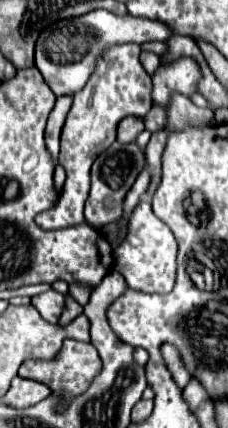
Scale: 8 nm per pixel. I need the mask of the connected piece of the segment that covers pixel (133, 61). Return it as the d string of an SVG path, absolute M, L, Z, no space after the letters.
M113 44L107 46L95 64L95 72L73 96L73 106L69 110L69 116L63 126L61 134L61 154L59 164L67 172L65 186L61 190L59 202L53 210L43 212L37 220L37 224L45 230L75 226L85 222L83 218L83 204L89 196L89 170L95 162L97 154L105 152L115 142L117 124L127 116L143 118L151 110L151 76L145 72L145 68L139 62L141 46L137 44Z

